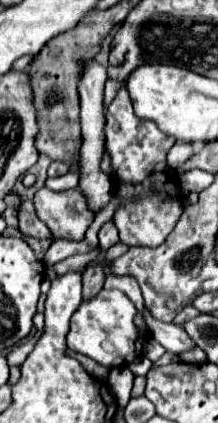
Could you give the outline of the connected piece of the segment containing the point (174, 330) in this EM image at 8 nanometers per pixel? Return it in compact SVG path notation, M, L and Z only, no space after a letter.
M142 311L142 319L144 323L148 325L150 333L152 333L152 339L156 339L166 351L172 351L172 353L184 353L186 349L192 349L194 347L194 341L186 335L186 331L174 323L164 323L164 321L158 321L154 317L150 317L150 313Z

